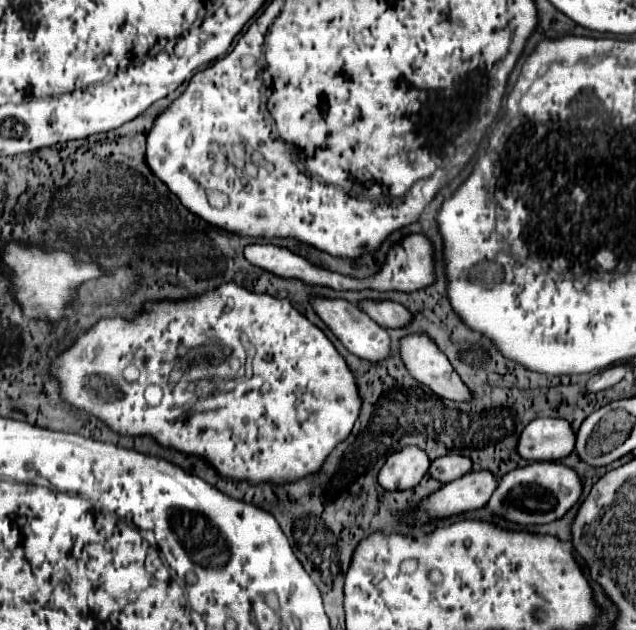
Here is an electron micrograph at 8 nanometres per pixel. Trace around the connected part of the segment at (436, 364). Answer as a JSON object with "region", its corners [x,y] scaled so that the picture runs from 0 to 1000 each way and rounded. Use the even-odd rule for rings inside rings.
{"region":[[[645,529],[645,532],[635,532],[629,538],[629,570],[632,570],[635,583],[642,586],[642,592],[654,605],[660,605],[664,611],[676,614],[686,627],[711,633],[711,637],[733,637],[739,630],[733,611],[723,605],[720,592],[711,586],[708,573],[689,554],[689,548],[679,541],[679,535],[673,535],[673,529]]]}

